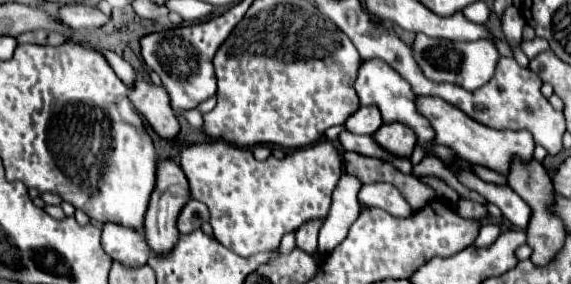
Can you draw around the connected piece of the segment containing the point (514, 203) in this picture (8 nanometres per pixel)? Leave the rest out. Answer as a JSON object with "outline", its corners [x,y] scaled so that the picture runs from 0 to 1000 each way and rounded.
{"outline":[[[802,599],[799,606],[802,634],[820,655],[823,669],[841,676],[855,711],[869,718],[879,754],[907,803],[921,803],[925,775],[928,775],[928,732],[921,725],[921,711],[914,711],[914,697],[893,662],[893,655],[869,655],[869,648],[855,648],[848,634],[841,634],[837,620],[830,620],[820,599]]]}

